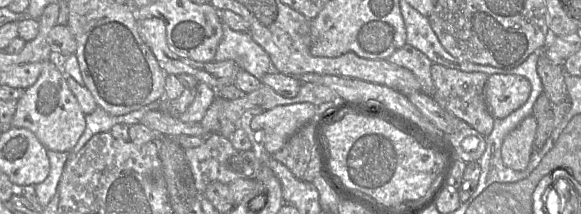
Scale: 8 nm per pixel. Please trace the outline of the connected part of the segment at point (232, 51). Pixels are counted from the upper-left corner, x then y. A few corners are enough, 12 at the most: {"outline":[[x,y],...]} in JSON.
{"outline":[[222,23],[214,61],[234,61],[258,80],[270,57],[249,32]]}

